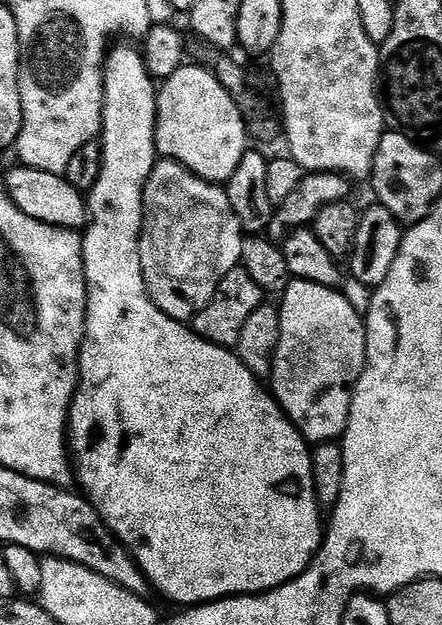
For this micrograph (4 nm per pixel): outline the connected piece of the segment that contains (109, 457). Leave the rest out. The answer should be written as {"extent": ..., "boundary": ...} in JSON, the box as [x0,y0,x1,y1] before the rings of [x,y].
{"extent":[68,43,324,606],"boundary":[[[129,43],[120,44],[119,48],[111,47],[105,58],[100,167],[94,187],[88,193],[88,216],[92,223],[82,236],[82,257],[86,271],[86,336],[82,339],[82,351],[78,354],[78,388],[70,404],[68,421],[68,444],[76,461],[76,480],[82,483],[81,491],[102,515],[103,522],[110,527],[114,537],[130,551],[130,557],[138,563],[138,569],[145,574],[151,589],[155,593],[163,592],[172,603],[193,606],[224,600],[227,596],[270,592],[273,588],[284,586],[289,580],[295,580],[314,561],[318,547],[322,545],[324,516],[314,493],[312,448],[264,387],[263,381],[254,376],[244,362],[240,362],[237,351],[221,348],[200,338],[194,333],[193,327],[164,314],[164,310],[160,310],[160,306],[156,306],[148,294],[144,270],[140,266],[138,240],[142,237],[144,215],[142,195],[156,163],[154,131],[158,121],[158,94],[156,82],[142,61],[141,51],[137,47],[129,48]]]}

